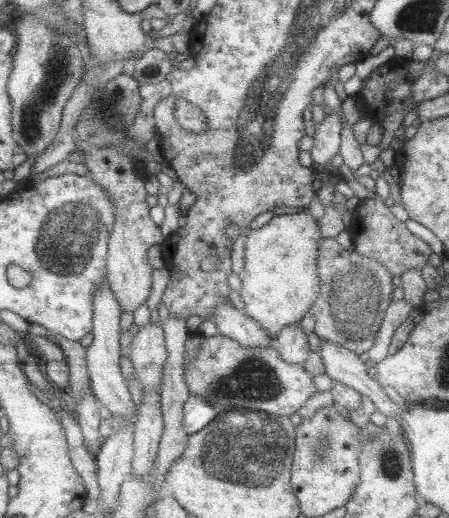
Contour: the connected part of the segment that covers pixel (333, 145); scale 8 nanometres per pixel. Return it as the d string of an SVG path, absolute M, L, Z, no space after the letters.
M333 109L331 114L325 117L315 133L315 144L311 153L314 160L314 168L320 174L331 159L340 152L341 130L343 125L339 120L339 115Z

